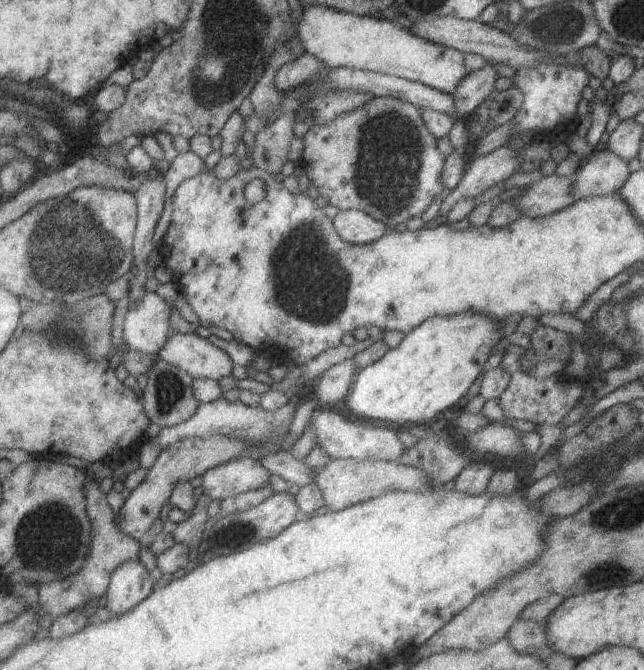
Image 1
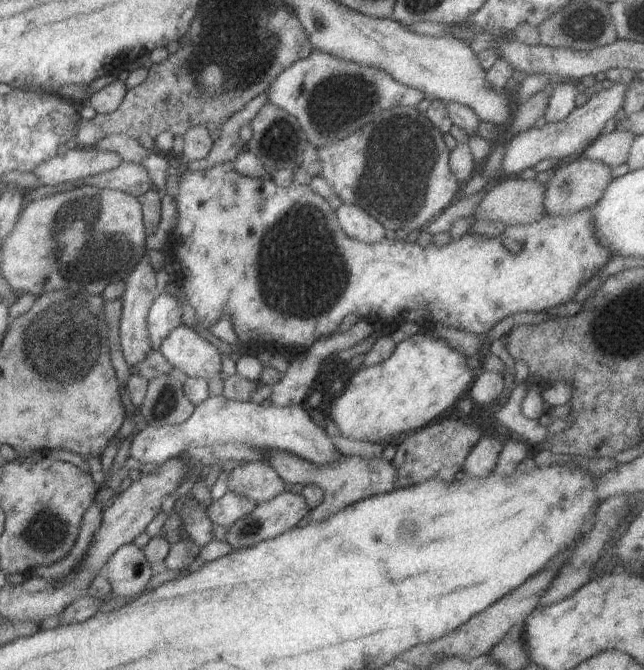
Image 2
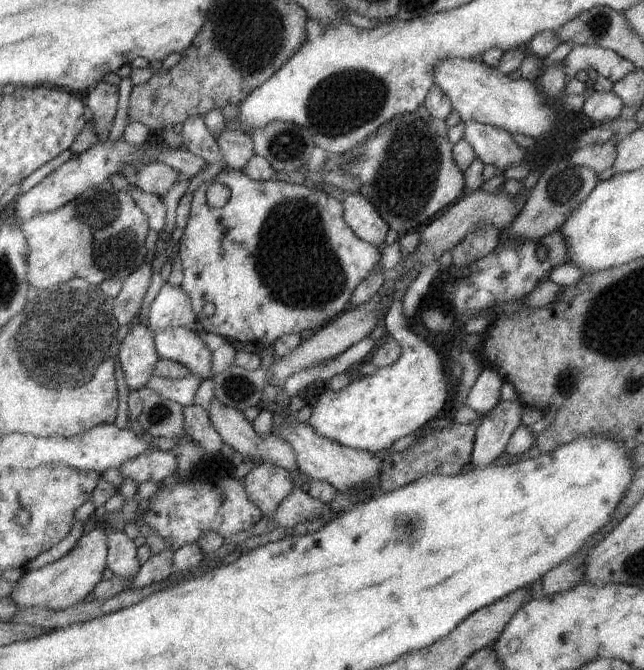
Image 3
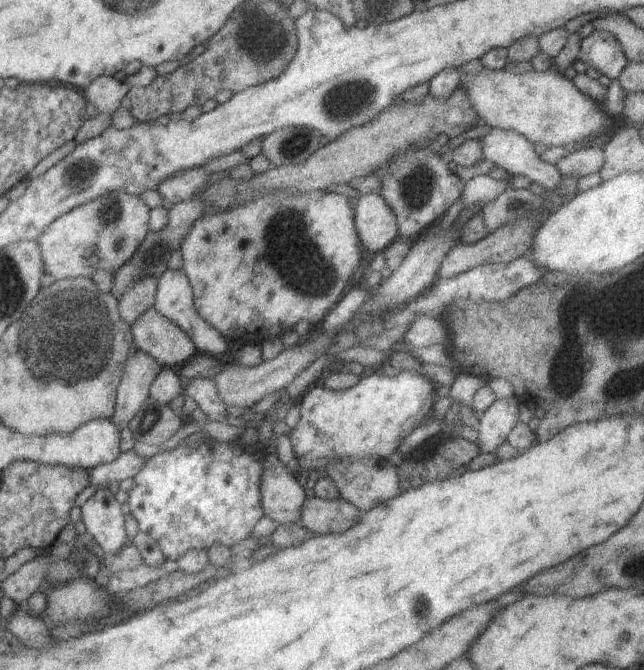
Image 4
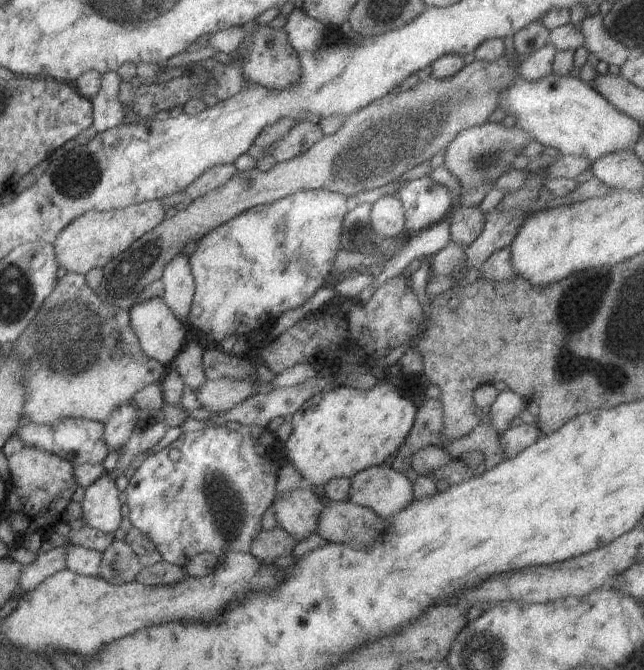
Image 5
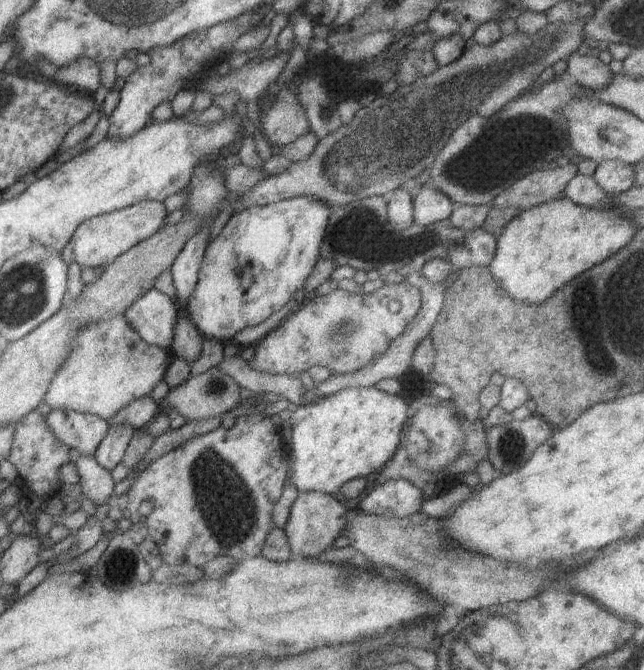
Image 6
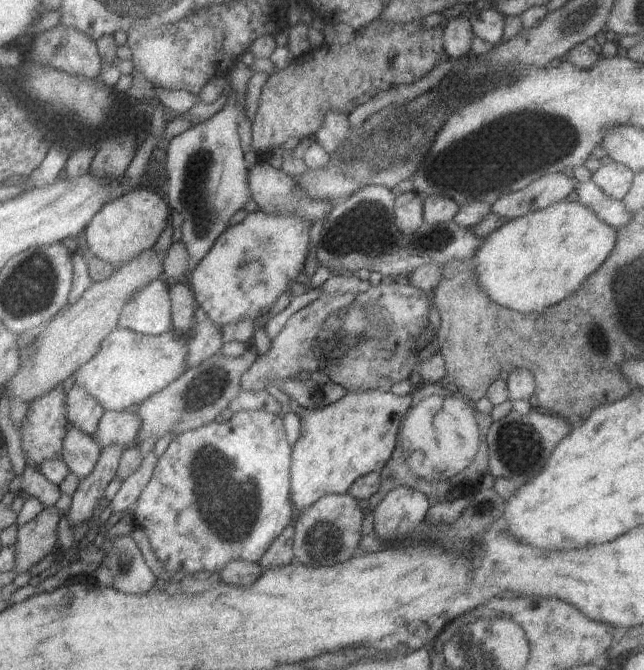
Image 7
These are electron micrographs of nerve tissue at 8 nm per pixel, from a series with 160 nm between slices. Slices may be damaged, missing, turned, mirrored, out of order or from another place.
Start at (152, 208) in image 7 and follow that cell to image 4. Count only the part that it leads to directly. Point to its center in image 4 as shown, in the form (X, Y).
(101, 235)

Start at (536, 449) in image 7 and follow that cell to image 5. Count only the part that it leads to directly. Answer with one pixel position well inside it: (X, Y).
(515, 438)

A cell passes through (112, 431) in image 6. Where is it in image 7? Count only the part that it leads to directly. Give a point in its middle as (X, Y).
(91, 489)

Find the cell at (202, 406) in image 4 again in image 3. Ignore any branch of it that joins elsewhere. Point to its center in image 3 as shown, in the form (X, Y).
(229, 423)

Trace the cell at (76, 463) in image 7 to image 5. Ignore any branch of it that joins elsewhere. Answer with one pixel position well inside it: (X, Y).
(101, 509)

